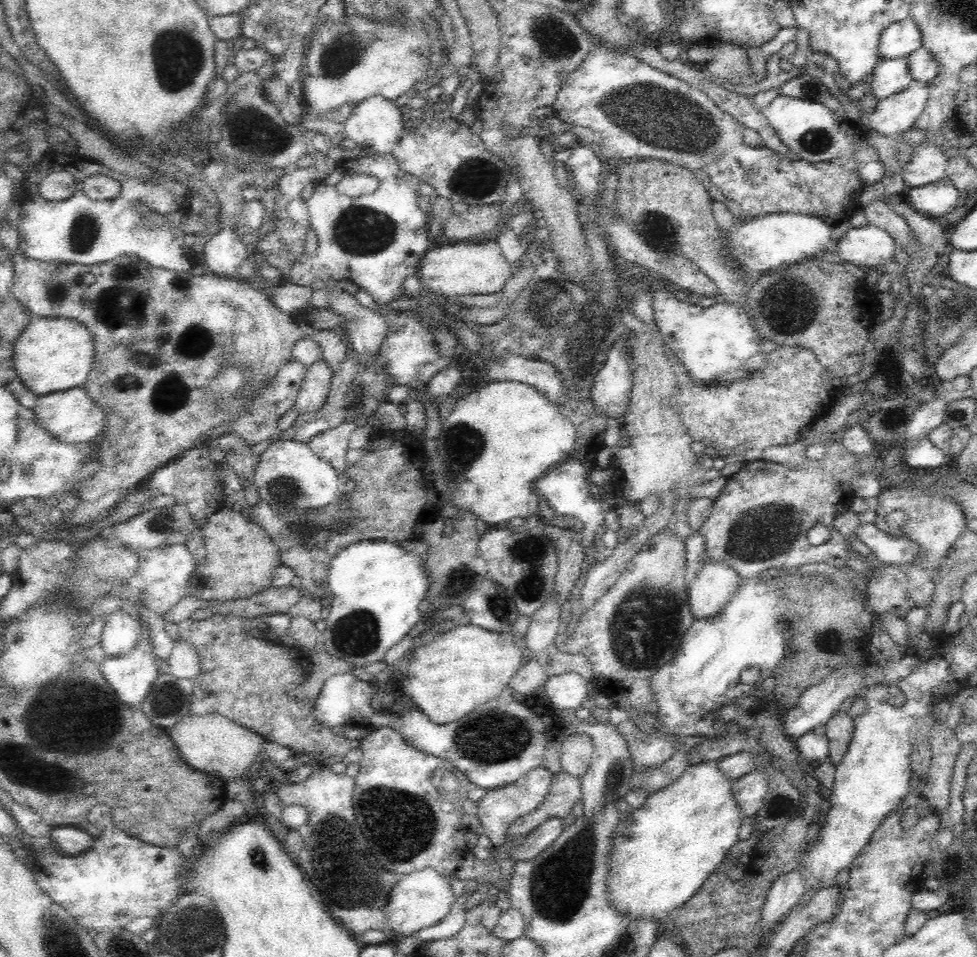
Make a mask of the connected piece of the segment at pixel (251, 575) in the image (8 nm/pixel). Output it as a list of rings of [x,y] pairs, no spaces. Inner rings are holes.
[[[224,506],[200,529],[206,557],[190,575],[186,594],[207,601],[247,599],[270,587],[274,570],[282,565],[282,556],[273,538],[258,523]]]

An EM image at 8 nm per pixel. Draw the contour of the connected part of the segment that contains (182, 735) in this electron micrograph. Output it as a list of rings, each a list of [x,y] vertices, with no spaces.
[[[221,714],[184,716],[174,726],[170,726],[167,732],[184,762],[195,770],[210,774],[212,777],[219,777],[222,780],[239,779],[250,773],[255,764],[264,761],[261,752],[264,739],[249,728],[239,725]]]

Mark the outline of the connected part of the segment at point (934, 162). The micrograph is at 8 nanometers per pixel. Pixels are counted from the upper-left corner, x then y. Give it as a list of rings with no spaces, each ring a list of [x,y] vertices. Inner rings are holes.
[[[916,146],[911,150],[910,161],[900,168],[904,182],[919,187],[944,178],[949,160],[944,153],[938,146]]]

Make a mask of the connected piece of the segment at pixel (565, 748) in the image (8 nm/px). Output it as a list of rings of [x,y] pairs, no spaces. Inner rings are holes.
[[[576,732],[567,737],[562,737],[560,746],[560,764],[562,771],[578,778],[588,770],[594,743],[590,736]]]

